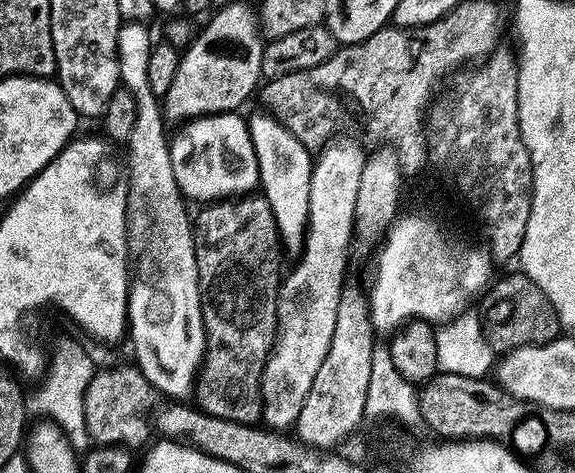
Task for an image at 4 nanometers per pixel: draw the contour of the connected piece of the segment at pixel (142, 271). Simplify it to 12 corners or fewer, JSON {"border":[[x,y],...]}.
{"border":[[117,36],[127,142],[134,364],[166,398],[204,361],[191,213],[175,183],[155,44]]}

